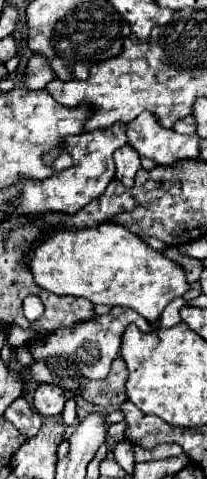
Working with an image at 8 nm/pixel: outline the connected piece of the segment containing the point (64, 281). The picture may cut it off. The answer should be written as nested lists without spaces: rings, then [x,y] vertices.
[[[100,224],[96,228],[58,230],[50,234],[28,262],[34,282],[58,296],[78,296],[92,304],[126,306],[154,324],[168,302],[190,290],[180,264],[152,250],[122,224]]]

